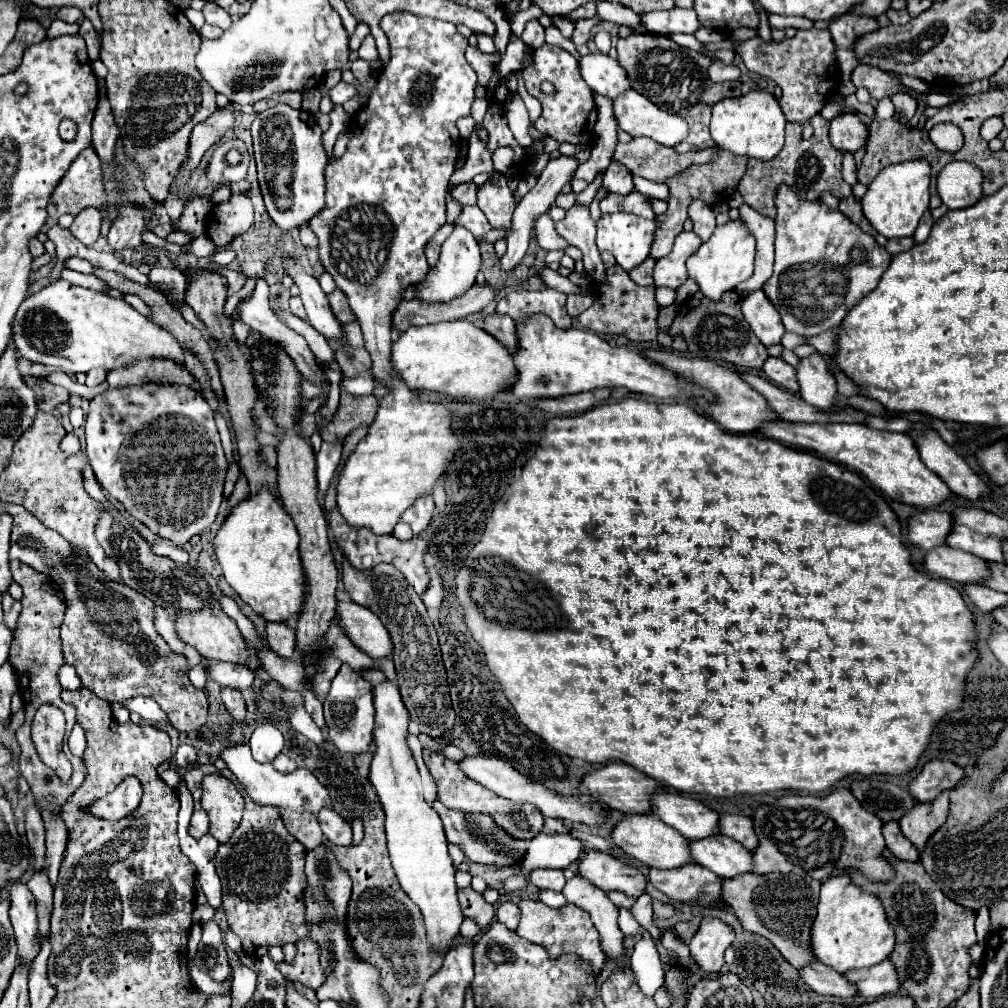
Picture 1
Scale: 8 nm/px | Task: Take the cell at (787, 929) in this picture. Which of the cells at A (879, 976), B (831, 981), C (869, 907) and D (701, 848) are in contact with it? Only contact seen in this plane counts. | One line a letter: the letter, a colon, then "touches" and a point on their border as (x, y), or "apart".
A: apart
B: touches (804, 964)
C: touches (812, 923)
D: touches (735, 875)

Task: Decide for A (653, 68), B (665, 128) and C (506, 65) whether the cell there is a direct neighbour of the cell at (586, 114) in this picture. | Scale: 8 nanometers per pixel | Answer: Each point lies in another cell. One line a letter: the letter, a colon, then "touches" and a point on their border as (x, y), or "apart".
A: apart
B: apart
C: touches (531, 61)

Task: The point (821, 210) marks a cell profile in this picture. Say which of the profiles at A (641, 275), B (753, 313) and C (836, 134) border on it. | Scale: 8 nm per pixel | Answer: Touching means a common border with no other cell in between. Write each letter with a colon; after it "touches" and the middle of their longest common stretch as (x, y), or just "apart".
A: apart
B: touches (775, 308)
C: apart

